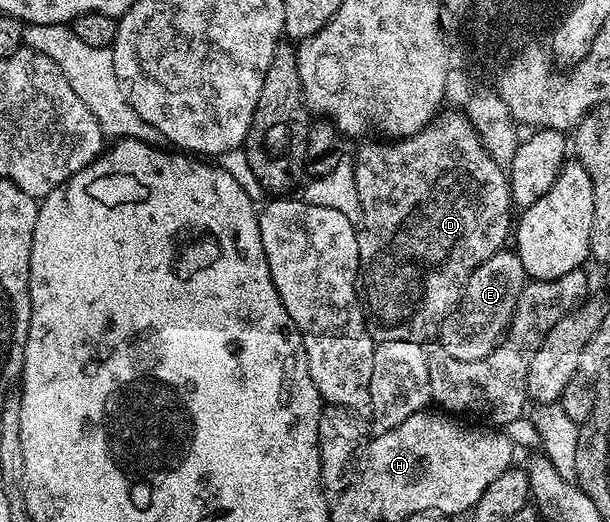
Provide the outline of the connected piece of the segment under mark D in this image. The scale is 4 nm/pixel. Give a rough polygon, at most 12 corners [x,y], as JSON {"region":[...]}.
{"region":[[460,112],[365,142],[374,343],[438,333],[511,238],[509,180]]}

